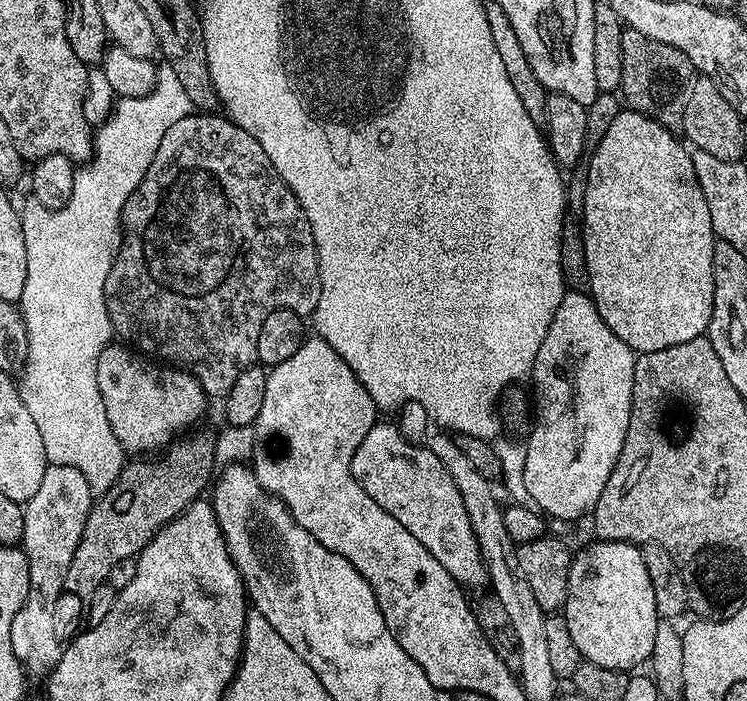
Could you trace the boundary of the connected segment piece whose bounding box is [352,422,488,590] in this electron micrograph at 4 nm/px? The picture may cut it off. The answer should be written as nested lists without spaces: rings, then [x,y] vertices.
[[[377,422],[369,427],[366,438],[360,440],[358,450],[352,453],[352,477],[359,480],[366,494],[370,494],[370,498],[374,498],[374,502],[378,502],[378,506],[382,506],[386,514],[398,518],[398,522],[402,522],[402,526],[406,526],[406,530],[410,530],[410,534],[414,534],[414,538],[418,538],[418,542],[422,542],[422,546],[426,546],[426,550],[430,550],[430,554],[434,554],[434,558],[442,562],[444,569],[455,578],[457,584],[468,590],[488,584],[488,571],[474,538],[462,494],[458,494],[454,478],[450,478],[446,466],[438,462],[432,451],[404,439],[395,423]]]

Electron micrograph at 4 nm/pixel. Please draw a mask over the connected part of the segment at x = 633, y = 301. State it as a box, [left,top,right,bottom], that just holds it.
[582,110,718,352]

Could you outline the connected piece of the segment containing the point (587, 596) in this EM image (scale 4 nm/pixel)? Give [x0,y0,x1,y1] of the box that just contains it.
[562,540,661,672]

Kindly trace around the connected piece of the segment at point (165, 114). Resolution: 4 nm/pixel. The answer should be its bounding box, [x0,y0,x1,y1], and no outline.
[18,63,194,494]

